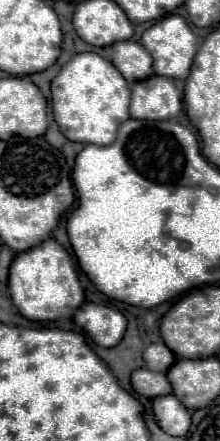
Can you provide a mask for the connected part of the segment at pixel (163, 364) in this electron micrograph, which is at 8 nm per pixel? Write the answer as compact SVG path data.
M157 341L157 343L151 343L151 345L143 351L143 359L145 359L145 367L147 367L147 369L165 373L165 371L173 365L175 355L167 349L167 345L163 345L163 341Z

